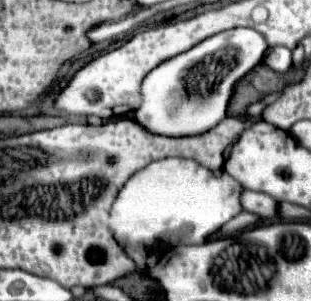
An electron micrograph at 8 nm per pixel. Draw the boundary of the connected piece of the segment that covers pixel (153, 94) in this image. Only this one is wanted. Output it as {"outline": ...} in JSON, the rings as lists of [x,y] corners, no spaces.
{"outline":[[[233,28],[209,36],[191,50],[153,68],[141,82],[141,104],[133,120],[147,132],[161,136],[197,136],[227,118],[227,104],[235,84],[265,56],[269,44],[251,28]]]}

